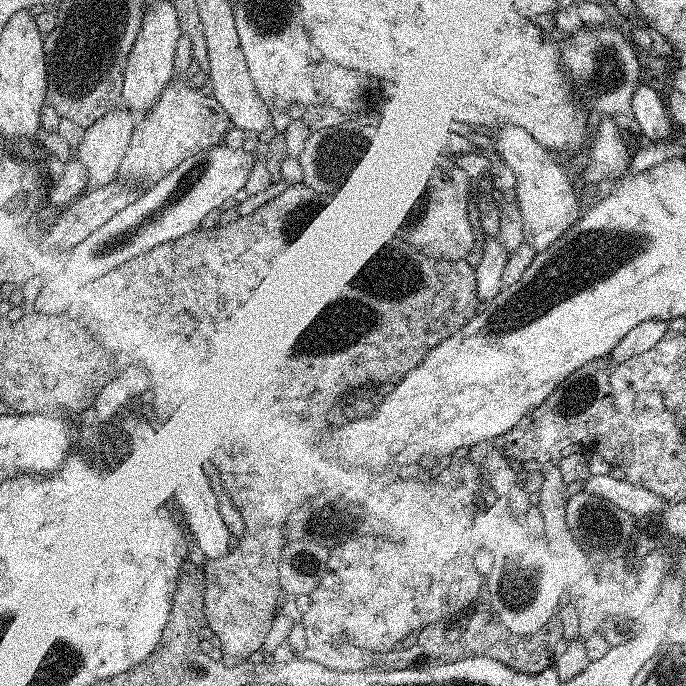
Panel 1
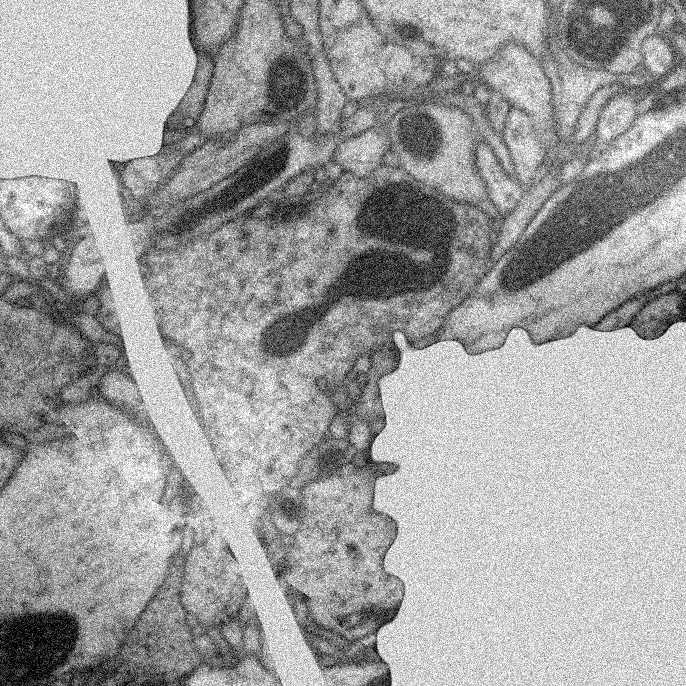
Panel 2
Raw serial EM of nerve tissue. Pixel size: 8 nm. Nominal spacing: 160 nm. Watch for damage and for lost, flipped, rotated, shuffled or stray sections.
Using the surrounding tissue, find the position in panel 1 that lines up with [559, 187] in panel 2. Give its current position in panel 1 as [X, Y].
[545, 243]

